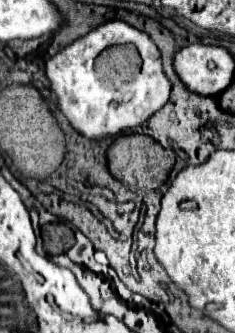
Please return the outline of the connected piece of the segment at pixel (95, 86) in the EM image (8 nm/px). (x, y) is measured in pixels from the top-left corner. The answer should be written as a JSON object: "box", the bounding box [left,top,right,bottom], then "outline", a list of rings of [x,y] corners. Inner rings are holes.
{"box":[46,20,172,138],"outline":[[[122,20],[106,22],[88,32],[86,36],[78,38],[76,42],[68,44],[66,48],[62,48],[56,56],[52,56],[46,62],[46,76],[52,84],[54,94],[58,96],[60,110],[70,120],[70,124],[86,138],[116,136],[126,128],[134,128],[146,122],[154,112],[158,112],[168,102],[172,90],[172,84],[162,70],[162,56],[154,40],[146,32],[140,32],[138,28]],[[126,42],[132,42],[142,56],[142,72],[138,74],[138,88],[122,88],[122,90],[102,88],[102,82],[96,78],[94,72],[94,60],[98,58],[98,52],[102,52],[110,44],[126,44]]]}

